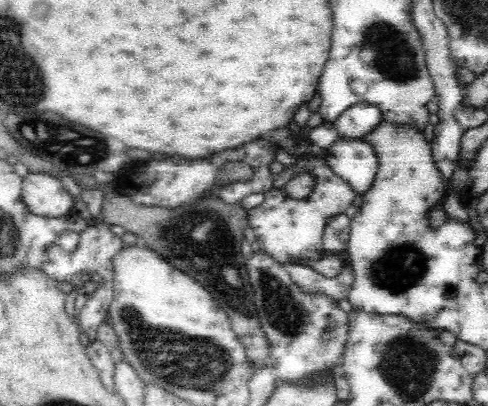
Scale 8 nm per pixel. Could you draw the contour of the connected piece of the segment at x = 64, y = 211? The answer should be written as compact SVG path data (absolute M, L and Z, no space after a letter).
M29 172L22 178L21 198L38 217L59 218L74 212L74 197L51 174Z

